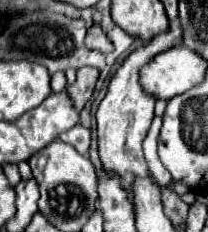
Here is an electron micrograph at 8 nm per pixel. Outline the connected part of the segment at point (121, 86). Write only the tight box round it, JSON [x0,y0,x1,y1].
[96,27,182,199]

